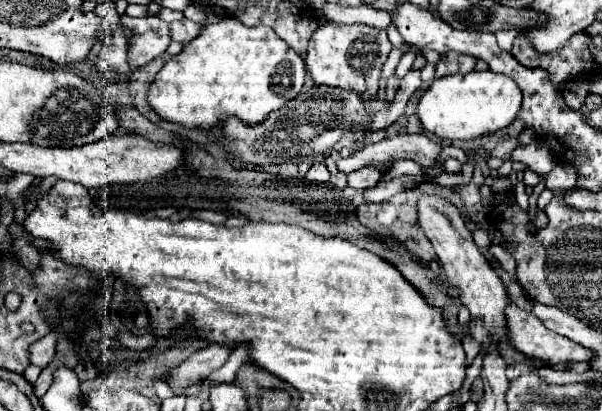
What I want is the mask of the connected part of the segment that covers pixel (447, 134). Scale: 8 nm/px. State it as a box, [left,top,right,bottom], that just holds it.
[417,72,521,140]

